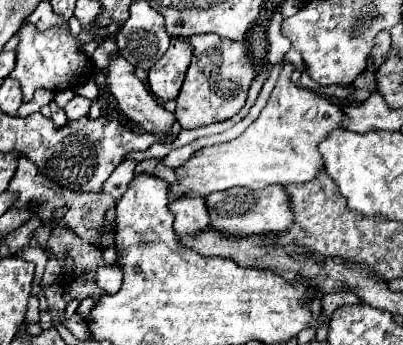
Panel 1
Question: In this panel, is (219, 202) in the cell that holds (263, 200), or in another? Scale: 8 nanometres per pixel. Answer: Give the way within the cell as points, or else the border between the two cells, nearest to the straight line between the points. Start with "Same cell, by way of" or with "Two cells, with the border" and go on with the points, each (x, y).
Same cell, by way of (242, 209)

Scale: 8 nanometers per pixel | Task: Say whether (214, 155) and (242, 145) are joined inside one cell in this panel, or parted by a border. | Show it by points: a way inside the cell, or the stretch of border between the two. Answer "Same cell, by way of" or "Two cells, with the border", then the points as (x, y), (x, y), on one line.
Same cell, by way of (228, 156)

